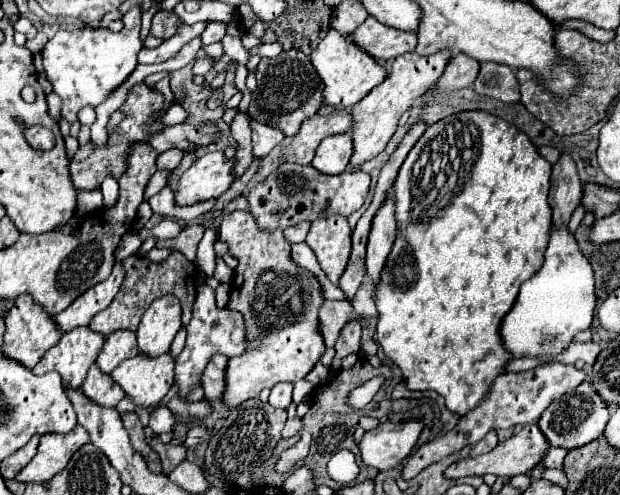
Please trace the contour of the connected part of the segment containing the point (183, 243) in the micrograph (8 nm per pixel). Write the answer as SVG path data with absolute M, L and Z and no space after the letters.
M190 224L186 226L176 238L170 238L170 240L158 240L158 248L176 248L178 252L182 252L188 262L194 264L196 260L196 248L198 248L198 242L202 240L204 236L204 228L198 226L198 224Z

